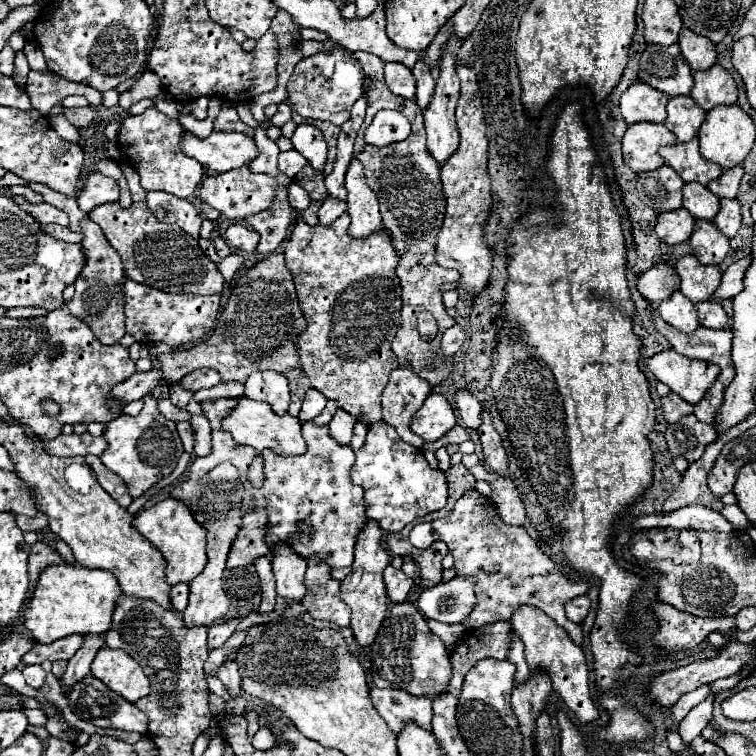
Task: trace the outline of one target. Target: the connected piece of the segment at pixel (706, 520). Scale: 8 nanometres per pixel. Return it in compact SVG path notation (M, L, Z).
M693 504L673 514L661 516L641 516L635 520L633 528L685 528L685 530L715 530L715 532L733 532L733 524L715 510L705 508L703 504Z

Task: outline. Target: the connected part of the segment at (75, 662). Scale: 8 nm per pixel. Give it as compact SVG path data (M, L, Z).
M87 636L87 640L83 642L83 648L79 648L75 652L75 656L67 662L67 668L61 676L61 684L63 684L63 692L69 694L69 690L73 688L75 682L79 682L83 676L89 674L89 666L91 660L95 658L97 650L105 644L105 636Z

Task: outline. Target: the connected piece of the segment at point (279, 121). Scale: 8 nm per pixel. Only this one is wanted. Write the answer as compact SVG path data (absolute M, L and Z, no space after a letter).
M281 102L281 104L279 104L277 114L271 118L273 126L279 126L279 128L281 128L281 126L283 126L283 124L285 124L285 122L291 118L291 114L293 114L293 112L291 112L291 106L289 106L287 102Z

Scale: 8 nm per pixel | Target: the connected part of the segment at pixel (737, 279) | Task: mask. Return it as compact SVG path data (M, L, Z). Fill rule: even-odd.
M745 256L741 260L733 262L725 270L723 280L721 280L721 284L719 284L713 298L735 298L743 290L743 276L745 276L749 266L751 266L751 256Z

